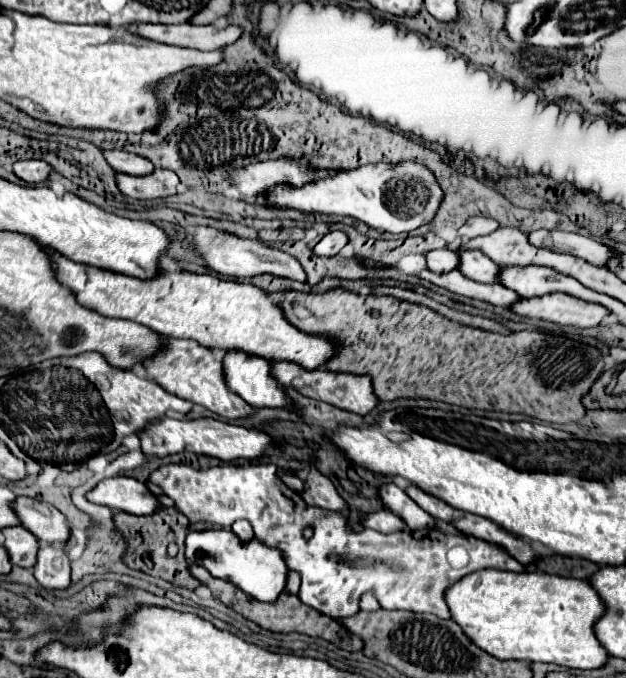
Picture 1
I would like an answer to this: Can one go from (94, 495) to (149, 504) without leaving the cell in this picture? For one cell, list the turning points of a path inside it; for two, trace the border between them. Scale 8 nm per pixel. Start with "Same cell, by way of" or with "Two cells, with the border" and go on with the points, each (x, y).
Same cell, by way of (122, 505)

